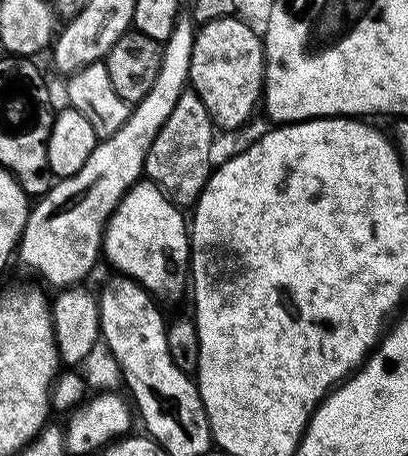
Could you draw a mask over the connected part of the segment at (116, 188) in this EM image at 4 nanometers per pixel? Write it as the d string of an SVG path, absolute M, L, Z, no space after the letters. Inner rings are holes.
M191 21L177 22L174 32L170 32L170 36L162 44L162 64L158 68L158 77L154 79L154 88L150 88L150 92L146 92L142 101L131 107L126 124L122 124L122 128L118 128L118 132L114 132L109 138L99 139L94 152L90 152L86 164L82 164L82 168L74 172L74 176L53 181L52 187L37 201L40 203L37 206L35 203L29 209L24 235L20 237L18 262L20 258L21 264L26 269L33 270L41 278L39 279L41 283L49 282L50 285L56 286L55 288L75 286L85 281L83 278L95 268L96 261L98 263L101 261L104 225L108 223L108 218L122 200L124 193L135 182L141 181L144 161L150 152L150 144L154 144L154 136L158 136L162 124L166 124L170 112L174 112L178 96L182 96L182 92L189 89L190 56L194 52L195 39L196 30Z

